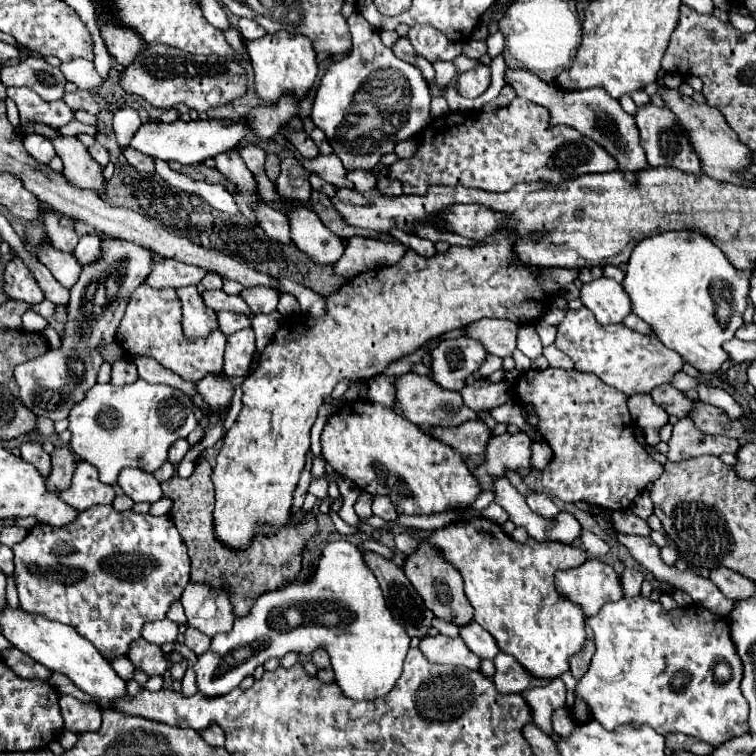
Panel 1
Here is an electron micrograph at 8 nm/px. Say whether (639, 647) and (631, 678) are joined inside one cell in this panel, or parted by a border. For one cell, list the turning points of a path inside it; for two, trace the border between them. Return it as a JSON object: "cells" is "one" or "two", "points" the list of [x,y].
{"cells":"one","points":[[638,663]]}

